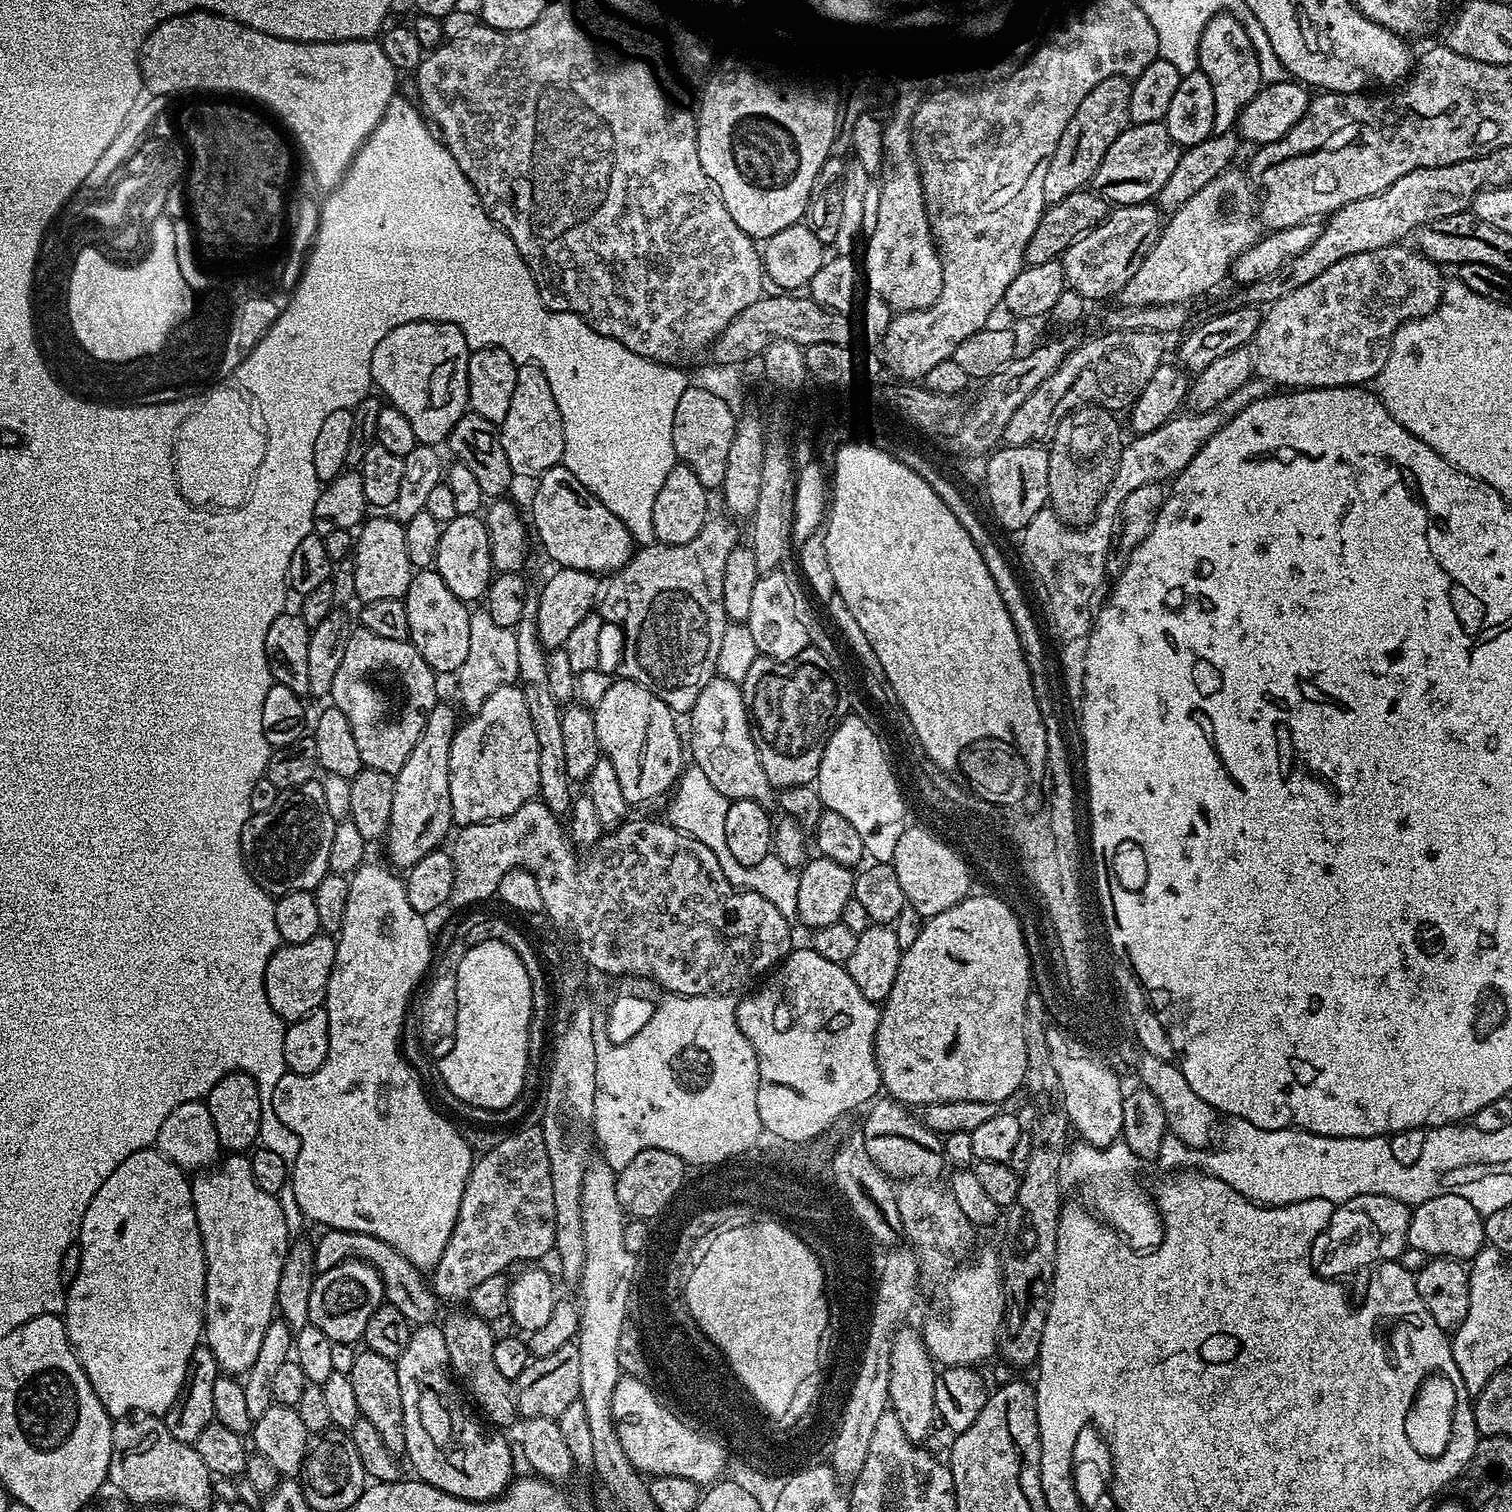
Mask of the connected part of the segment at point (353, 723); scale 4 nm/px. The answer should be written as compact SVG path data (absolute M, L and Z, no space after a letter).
M357 627L349 635L342 666L338 666L338 674L334 674L330 700L350 721L350 730L354 730L358 754L362 754L365 768L391 774L402 770L406 758L410 758L410 750L414 750L426 726L430 710L438 703L436 680L438 680L437 673L432 671L431 666L423 660L422 654L408 640L394 642L390 638L378 638L378 634L370 634L361 627Z

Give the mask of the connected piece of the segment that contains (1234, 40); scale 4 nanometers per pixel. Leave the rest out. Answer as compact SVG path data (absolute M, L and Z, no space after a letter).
M1229 13L1218 14L1204 28L1199 42L1197 65L1199 71L1206 74L1214 86L1215 133L1220 135L1233 131L1243 109L1257 96L1264 85L1261 64L1258 62L1245 23Z

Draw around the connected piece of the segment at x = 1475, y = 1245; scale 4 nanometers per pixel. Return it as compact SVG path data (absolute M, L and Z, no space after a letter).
M1442 1194L1438 1198L1430 1198L1426 1202L1417 1204L1411 1209L1408 1218L1408 1248L1411 1251L1425 1252L1423 1255L1428 1258L1449 1256L1451 1260L1468 1262L1479 1254L1485 1244L1484 1217L1478 1210L1474 1210L1474 1206L1470 1206L1470 1202L1466 1202L1466 1198L1458 1198L1458 1194Z

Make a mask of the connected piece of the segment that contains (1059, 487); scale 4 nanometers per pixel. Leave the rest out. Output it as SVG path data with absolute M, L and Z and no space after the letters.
M1085 406L1069 414L1050 441L1049 496L1050 506L1073 526L1088 524L1100 511L1104 495L1114 482L1114 474L1126 447L1120 437L1120 424L1107 408Z

